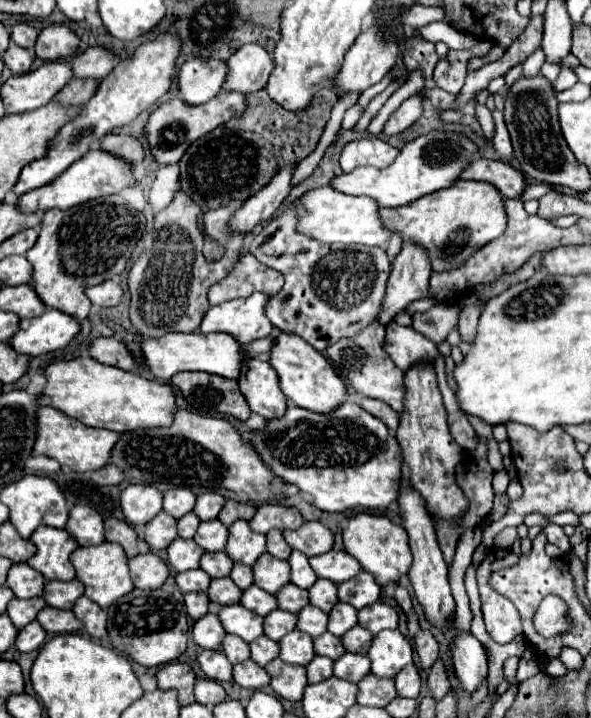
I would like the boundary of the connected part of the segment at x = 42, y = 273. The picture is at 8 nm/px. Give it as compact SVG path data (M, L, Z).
M122 196L90 200L70 210L50 208L42 218L42 230L34 248L26 252L26 258L34 268L32 284L38 296L46 306L84 320L92 306L84 290L92 284L104 282L106 278L120 276L126 270L144 228L144 214L134 210Z

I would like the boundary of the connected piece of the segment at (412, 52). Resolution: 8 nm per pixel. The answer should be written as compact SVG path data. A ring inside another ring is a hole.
M404 38L406 42L406 50L402 54L404 58L404 66L406 70L424 70L424 76L426 76L426 90L434 88L436 84L432 82L432 70L438 62L438 54L434 50L434 44L432 42L426 42L422 38Z

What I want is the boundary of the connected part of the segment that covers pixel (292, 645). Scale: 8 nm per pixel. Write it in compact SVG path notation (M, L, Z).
M292 630L278 644L280 644L280 660L286 664L306 666L314 658L312 638L300 630Z

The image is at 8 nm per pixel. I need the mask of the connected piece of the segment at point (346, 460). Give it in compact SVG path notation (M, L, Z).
M346 402L338 412L330 416L318 416L316 412L306 412L298 406L288 406L286 414L278 420L268 422L266 434L252 434L252 446L262 456L262 460L276 472L282 480L296 484L302 492L314 496L314 506L326 512L384 512L400 494L402 478L402 450L398 440L390 434L388 426L368 414L358 404Z

